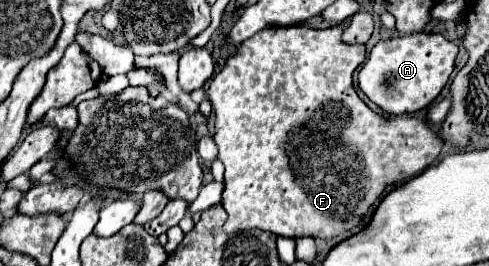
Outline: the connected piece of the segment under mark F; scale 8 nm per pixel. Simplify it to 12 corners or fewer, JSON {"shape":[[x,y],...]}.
{"shape":[[344,25],[210,81],[236,231],[330,239],[444,141],[352,83]]}

